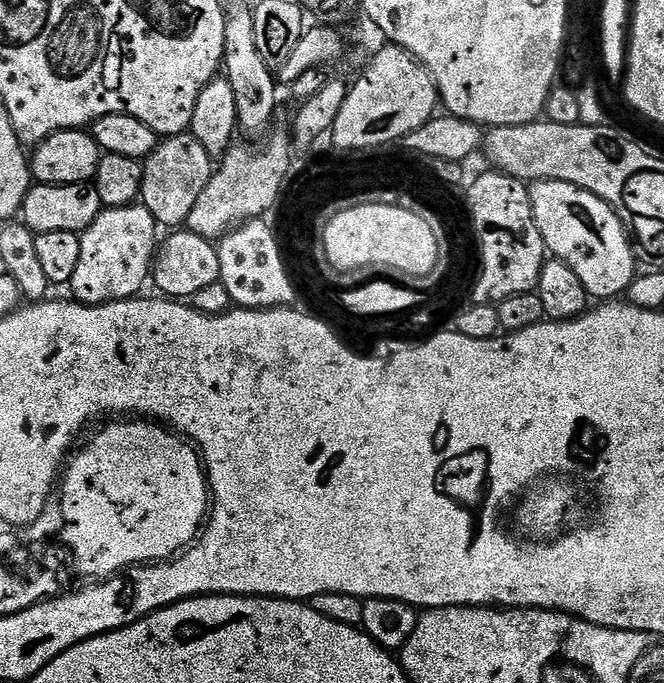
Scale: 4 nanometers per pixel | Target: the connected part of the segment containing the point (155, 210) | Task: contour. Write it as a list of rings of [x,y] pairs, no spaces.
[[[185,134],[161,139],[143,165],[140,200],[150,210],[150,214],[154,214],[157,225],[164,227],[165,224],[168,230],[187,225],[190,210],[194,210],[194,202],[198,202],[202,190],[206,190],[206,182],[210,182],[214,158],[196,138]]]

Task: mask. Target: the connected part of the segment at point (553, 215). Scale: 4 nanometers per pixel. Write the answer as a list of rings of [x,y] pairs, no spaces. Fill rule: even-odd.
[[[538,180],[528,193],[545,249],[578,274],[589,297],[600,302],[623,297],[638,275],[638,261],[629,234],[614,209],[570,182]]]

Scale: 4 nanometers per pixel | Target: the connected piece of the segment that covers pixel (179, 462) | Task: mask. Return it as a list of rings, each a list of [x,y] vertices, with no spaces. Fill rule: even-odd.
[[[120,424],[108,428],[108,432],[96,436],[93,444],[88,444],[85,452],[72,464],[72,472],[68,472],[68,480],[64,480],[64,511],[68,519],[68,543],[72,544],[79,557],[80,568],[87,576],[108,576],[112,568],[128,564],[132,560],[152,560],[156,556],[168,556],[168,552],[176,552],[180,544],[188,544],[192,540],[192,532],[196,532],[196,524],[205,524],[210,515],[210,493],[208,490],[208,473],[204,470],[204,461],[199,451],[183,436],[167,426],[148,428],[148,424]]]

